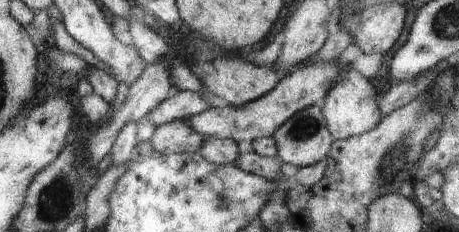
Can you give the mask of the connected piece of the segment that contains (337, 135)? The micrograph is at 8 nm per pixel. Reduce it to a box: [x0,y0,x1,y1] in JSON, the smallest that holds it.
[320,63,382,140]

